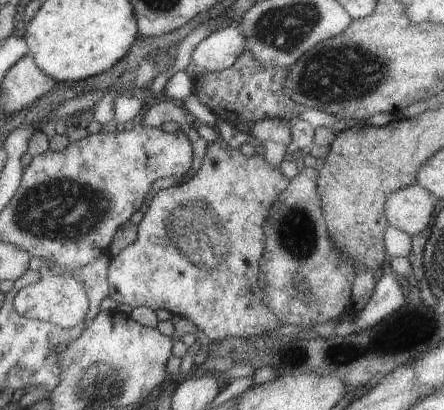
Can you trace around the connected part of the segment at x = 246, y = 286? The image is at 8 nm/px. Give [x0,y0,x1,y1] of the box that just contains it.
[107,135,288,340]

